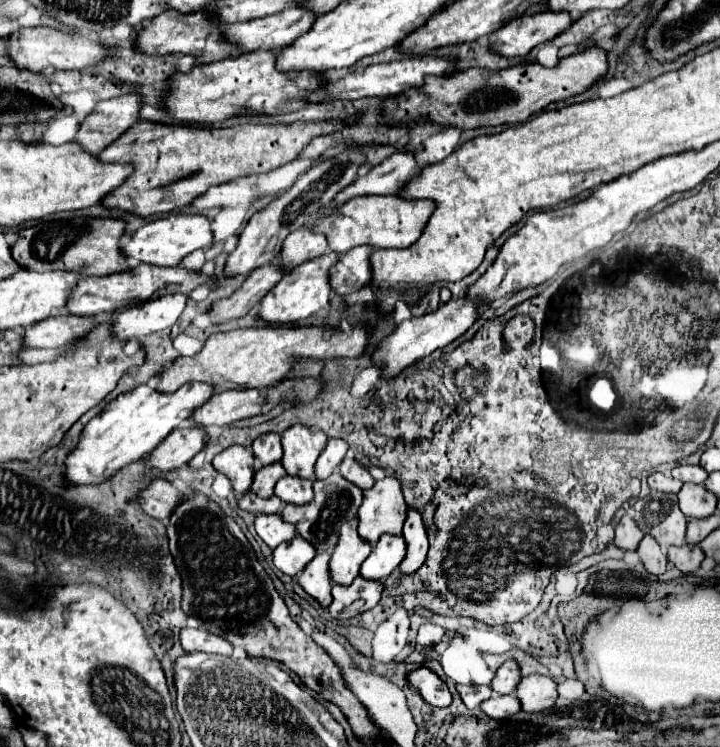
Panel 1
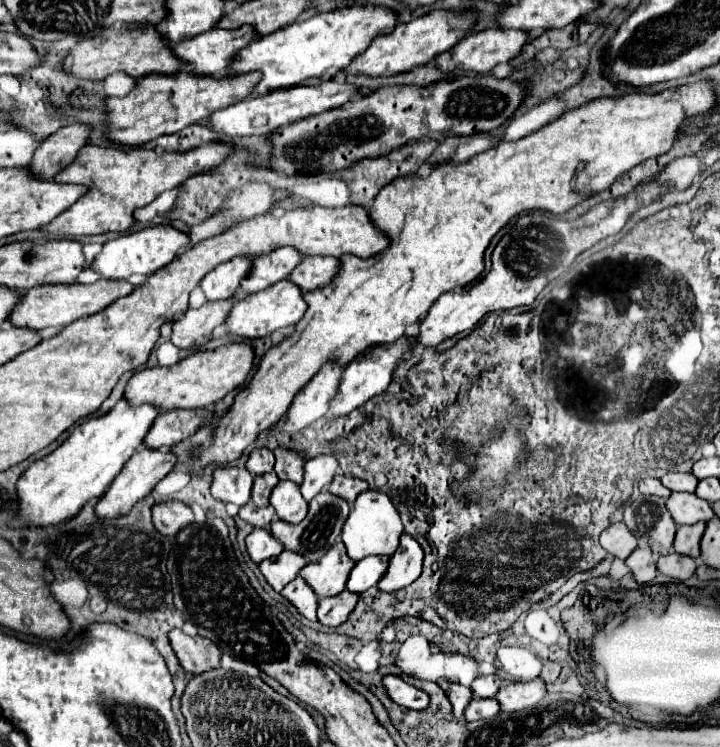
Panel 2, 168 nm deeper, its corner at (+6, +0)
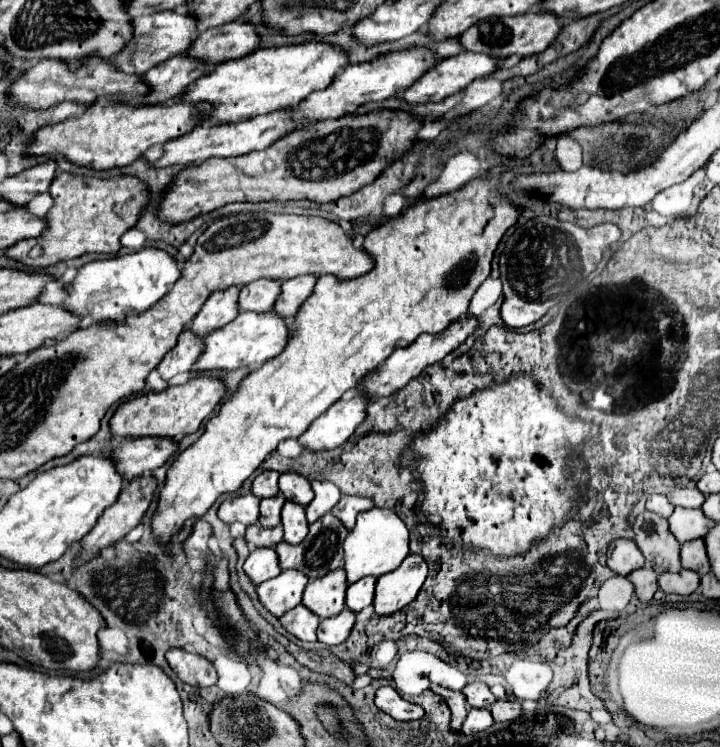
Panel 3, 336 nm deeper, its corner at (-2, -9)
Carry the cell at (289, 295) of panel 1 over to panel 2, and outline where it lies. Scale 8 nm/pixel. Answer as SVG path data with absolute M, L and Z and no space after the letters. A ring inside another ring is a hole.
M282 279L280 283L260 291L256 295L246 295L244 299L236 301L224 321L224 327L226 327L226 333L232 337L262 339L278 329L298 323L298 319L304 315L304 311L306 311L306 303L302 299L302 291L294 283L288 283L286 279Z

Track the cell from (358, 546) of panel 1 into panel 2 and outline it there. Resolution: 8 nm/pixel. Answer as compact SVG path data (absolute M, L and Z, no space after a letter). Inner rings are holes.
M336 543L318 563L310 563L300 571L300 577L316 591L318 597L334 597L344 591L346 579L354 563L348 559L344 545Z

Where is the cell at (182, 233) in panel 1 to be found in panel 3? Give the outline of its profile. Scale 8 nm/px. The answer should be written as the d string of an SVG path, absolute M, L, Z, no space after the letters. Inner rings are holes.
M144 248L134 254L94 260L78 270L78 276L72 280L72 290L68 290L70 296L62 306L80 318L90 316L94 322L122 322L128 312L144 312L156 304L180 276L178 260L160 248Z

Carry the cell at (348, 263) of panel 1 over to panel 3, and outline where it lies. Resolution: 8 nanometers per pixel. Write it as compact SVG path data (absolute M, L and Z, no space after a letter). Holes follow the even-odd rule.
M296 276L282 282L282 294L278 296L274 308L282 318L294 318L300 306L312 296L318 276Z

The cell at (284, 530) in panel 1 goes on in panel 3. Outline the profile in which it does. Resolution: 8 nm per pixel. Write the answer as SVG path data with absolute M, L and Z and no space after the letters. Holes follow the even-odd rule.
M254 548L244 562L244 572L258 586L264 580L270 580L280 574L280 562L276 560L274 548Z

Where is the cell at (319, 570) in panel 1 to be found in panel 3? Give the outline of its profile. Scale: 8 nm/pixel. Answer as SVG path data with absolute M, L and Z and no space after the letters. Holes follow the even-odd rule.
M298 604L292 610L288 610L280 618L280 622L298 640L302 640L302 642L316 642L316 628L320 624L320 618L312 610L304 608L302 604Z

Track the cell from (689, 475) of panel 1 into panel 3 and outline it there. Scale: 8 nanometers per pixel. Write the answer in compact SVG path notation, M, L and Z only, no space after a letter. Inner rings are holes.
M674 488L668 494L668 500L674 506L684 506L684 508L700 508L704 504L704 494L698 488Z

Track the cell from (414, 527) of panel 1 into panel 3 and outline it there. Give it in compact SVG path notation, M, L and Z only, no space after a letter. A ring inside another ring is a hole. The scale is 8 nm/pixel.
M410 554L394 572L388 572L376 582L374 608L376 614L388 616L410 604L428 576L428 564L420 554Z

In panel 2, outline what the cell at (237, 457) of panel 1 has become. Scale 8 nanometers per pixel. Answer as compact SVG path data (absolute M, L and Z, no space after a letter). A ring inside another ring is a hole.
M218 467L212 481L212 497L222 503L234 503L238 507L250 501L252 475L244 467Z

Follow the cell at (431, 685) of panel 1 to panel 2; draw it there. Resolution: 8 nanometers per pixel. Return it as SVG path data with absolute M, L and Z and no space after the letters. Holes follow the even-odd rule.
M386 675L382 679L382 685L386 689L386 695L394 703L398 703L398 705L402 705L406 709L426 709L428 707L430 697L424 691L420 691L420 689L408 685L408 683L404 683L396 675Z

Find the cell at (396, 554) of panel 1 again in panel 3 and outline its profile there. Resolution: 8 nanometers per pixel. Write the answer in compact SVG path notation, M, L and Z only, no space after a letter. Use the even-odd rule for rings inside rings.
M366 576L364 580L356 582L356 584L350 584L348 586L348 592L346 592L346 606L352 610L352 612L360 612L364 606L372 604L374 600L374 586L376 586L376 576Z

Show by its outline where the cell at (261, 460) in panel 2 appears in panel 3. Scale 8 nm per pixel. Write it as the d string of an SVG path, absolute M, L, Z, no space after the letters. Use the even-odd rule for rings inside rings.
M264 470L264 472L260 472L254 478L254 482L252 482L252 492L258 498L276 496L278 494L278 476L280 476L280 472L276 472L276 470Z

